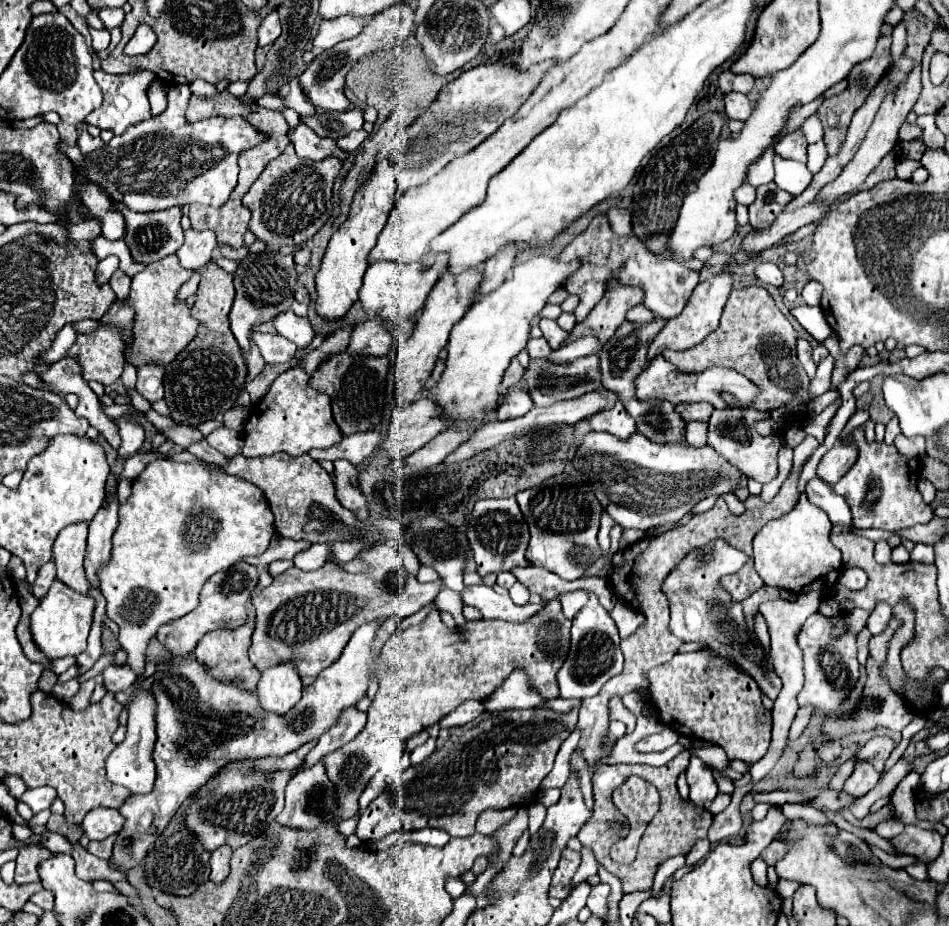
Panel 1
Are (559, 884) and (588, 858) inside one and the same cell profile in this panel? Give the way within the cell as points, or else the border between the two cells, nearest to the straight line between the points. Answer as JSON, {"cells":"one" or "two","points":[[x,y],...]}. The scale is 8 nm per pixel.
{"cells":"two","points":[[570,891],[569,884],[571,883],[571,880],[573,879],[575,872],[577,872],[582,862],[582,856],[580,852]]}

